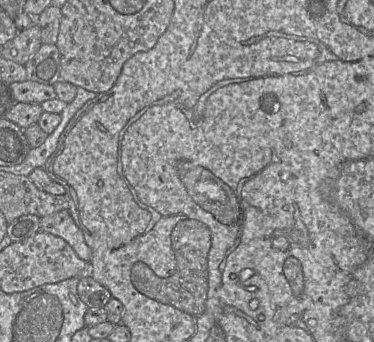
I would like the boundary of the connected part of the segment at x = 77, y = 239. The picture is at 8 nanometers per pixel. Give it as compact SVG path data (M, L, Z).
M61 210L42 217L40 230L64 239L82 260L89 263L92 249L87 245L82 230L76 225L69 210Z

